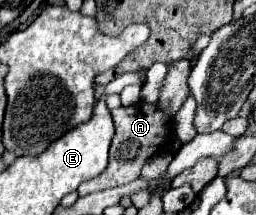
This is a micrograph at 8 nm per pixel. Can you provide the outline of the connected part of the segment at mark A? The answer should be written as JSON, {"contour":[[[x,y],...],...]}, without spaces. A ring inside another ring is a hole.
{"contour":[[[138,102],[136,106],[128,106],[128,108],[120,106],[120,108],[112,110],[112,118],[114,118],[116,134],[114,134],[112,146],[110,146],[110,162],[108,162],[106,170],[100,176],[96,176],[88,182],[82,182],[78,186],[80,196],[86,196],[86,194],[92,194],[96,190],[106,190],[106,188],[114,188],[114,186],[136,180],[140,176],[142,166],[148,162],[148,158],[154,156],[156,150],[162,146],[162,142],[170,140],[170,134],[172,134],[170,132],[172,124],[164,116],[160,104]]]}

